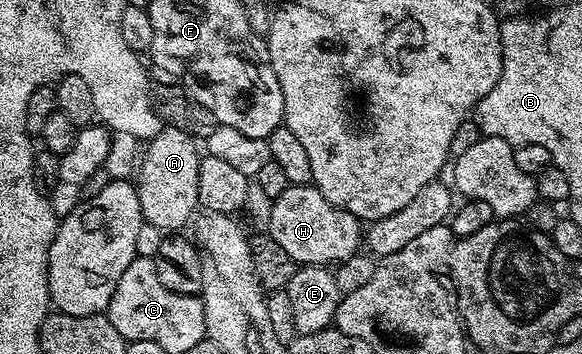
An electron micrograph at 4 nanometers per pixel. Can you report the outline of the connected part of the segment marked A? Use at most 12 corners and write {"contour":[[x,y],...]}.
{"contour":[[164,124],[137,172],[146,224],[171,235],[200,208],[196,138]]}

